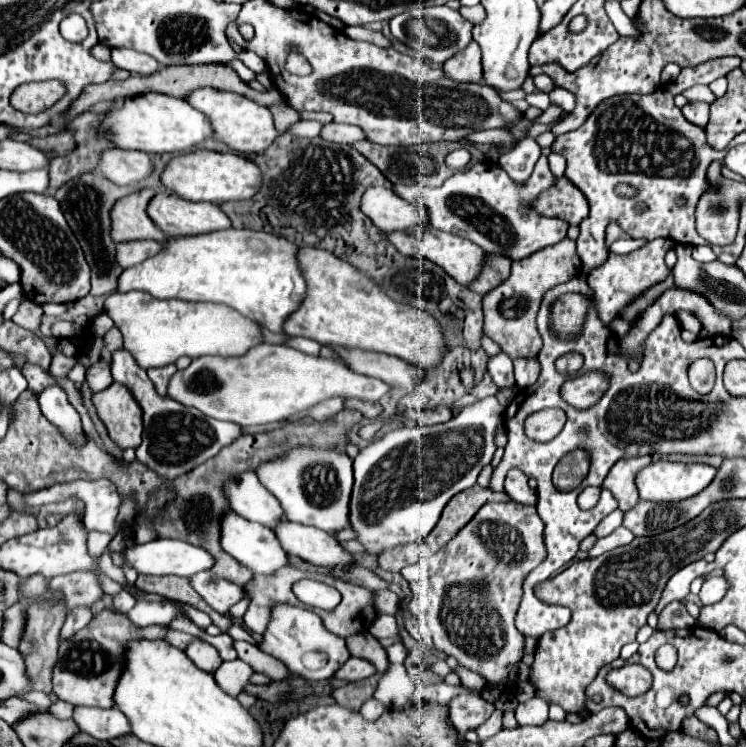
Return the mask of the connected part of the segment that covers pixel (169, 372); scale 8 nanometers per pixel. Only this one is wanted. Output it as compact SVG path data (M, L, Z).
M166 365L166 367L156 367L156 369L150 369L148 371L148 377L150 381L154 383L156 391L160 395L166 395L166 385L170 381L170 377L176 373L176 365Z

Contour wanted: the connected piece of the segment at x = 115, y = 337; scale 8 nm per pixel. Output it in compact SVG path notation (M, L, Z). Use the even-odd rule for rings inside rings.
M112 327L106 335L104 335L104 347L102 347L102 359L106 359L110 363L112 359L112 351L116 351L118 347L122 347L122 335L116 327Z

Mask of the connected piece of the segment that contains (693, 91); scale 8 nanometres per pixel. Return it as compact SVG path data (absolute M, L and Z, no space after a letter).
M694 85L694 87L686 89L684 97L688 101L706 101L706 103L714 103L716 101L716 95L706 85Z

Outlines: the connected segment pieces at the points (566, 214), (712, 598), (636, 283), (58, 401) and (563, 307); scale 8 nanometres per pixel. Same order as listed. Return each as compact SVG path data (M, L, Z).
M560 177L552 187L542 191L534 201L534 209L544 217L558 217L570 225L578 225L588 215L588 201L568 179Z
M708 577L700 589L700 599L702 605L714 605L718 603L726 591L730 589L730 583L726 583L724 577Z
M654 239L646 247L642 247L640 251L634 251L630 255L608 253L606 263L596 267L594 271L590 271L588 283L594 289L594 301L596 301L598 315L604 321L604 325L608 325L618 315L618 311L626 303L630 303L634 297L638 297L644 289L652 287L658 281L664 281L670 275L670 269L664 263L664 257L670 249L674 249L674 243L670 239Z
M58 385L54 387L48 387L40 393L40 407L42 407L42 413L44 417L54 425L58 427L58 431L62 433L62 437L74 445L74 447L82 447L88 443L86 439L86 433L82 429L82 421L80 421L80 415L78 411L70 405L68 397L66 397L66 391Z
M562 295L556 305L552 307L552 327L562 339L572 339L586 317L590 301L584 299L582 295Z

